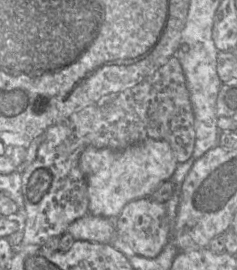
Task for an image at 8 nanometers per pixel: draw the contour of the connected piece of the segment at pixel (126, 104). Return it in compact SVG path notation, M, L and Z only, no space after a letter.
M176 56L171 57L165 65L140 83L123 89L116 96L106 100L103 105L87 106L46 129L35 160L29 166L22 167L21 186L24 199L20 220L23 229L22 245L44 245L48 239L60 237L72 222L88 213L87 183L79 168L79 157L87 146L121 150L149 138L167 141L178 163L186 162L194 150L194 113L185 75Z

